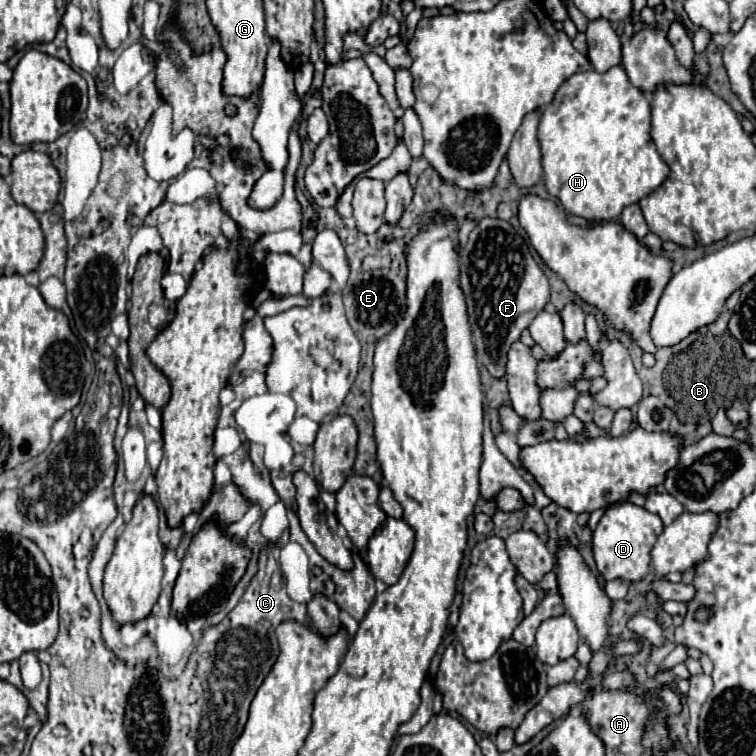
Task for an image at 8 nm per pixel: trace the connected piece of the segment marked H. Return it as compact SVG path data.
M621 66L599 74L595 70L569 76L557 90L539 122L539 144L543 154L543 178L551 196L559 198L565 212L583 216L589 222L617 220L625 206L637 204L669 176L669 166L661 160L651 140L651 108L639 88L635 88Z

